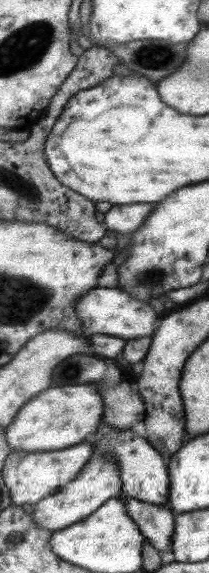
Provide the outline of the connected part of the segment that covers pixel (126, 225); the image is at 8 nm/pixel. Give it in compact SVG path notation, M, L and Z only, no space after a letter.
M131 204L131 206L113 206L107 214L103 225L106 230L117 230L117 232L135 232L141 227L143 220L149 216L153 204Z

